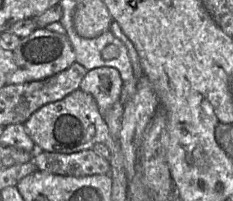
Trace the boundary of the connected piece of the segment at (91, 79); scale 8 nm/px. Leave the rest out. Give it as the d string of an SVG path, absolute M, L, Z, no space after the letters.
M98 67L88 70L80 84L80 89L95 99L101 116L120 99L123 80L117 69Z

